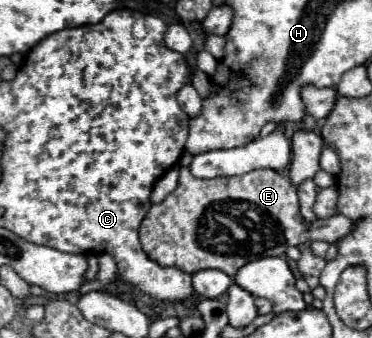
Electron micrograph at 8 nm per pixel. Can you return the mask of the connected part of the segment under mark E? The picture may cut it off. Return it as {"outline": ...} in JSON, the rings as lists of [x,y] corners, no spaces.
{"outline":[[[188,167],[180,169],[178,187],[158,205],[152,205],[148,215],[140,225],[140,243],[150,259],[164,267],[178,267],[186,273],[198,273],[204,269],[220,269],[230,277],[236,275],[240,267],[262,257],[282,257],[290,245],[310,245],[312,241],[334,243],[336,239],[350,233],[354,223],[342,215],[332,215],[328,219],[316,219],[312,223],[304,221],[298,205],[298,189],[290,183],[286,175],[270,169],[250,171],[240,177],[216,177],[216,179],[196,179],[190,175]]]}

